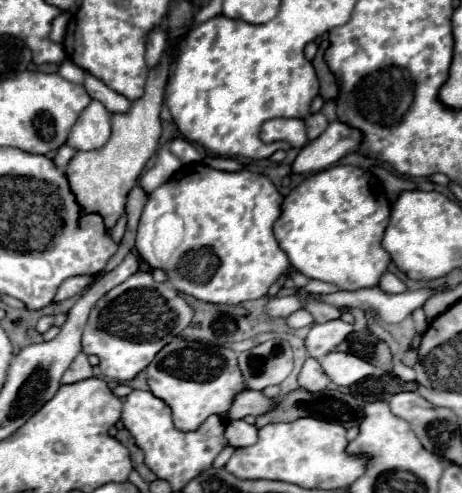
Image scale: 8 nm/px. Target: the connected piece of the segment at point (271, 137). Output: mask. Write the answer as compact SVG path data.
M274 118L274 120L268 120L260 128L260 140L262 142L284 140L294 148L302 148L308 142L304 120L300 120L300 118Z

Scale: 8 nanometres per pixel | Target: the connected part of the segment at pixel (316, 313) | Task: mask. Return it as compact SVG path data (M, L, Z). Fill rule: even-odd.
M308 302L306 310L314 316L314 322L328 322L328 320L336 320L342 316L342 312L334 306L328 306L324 302Z

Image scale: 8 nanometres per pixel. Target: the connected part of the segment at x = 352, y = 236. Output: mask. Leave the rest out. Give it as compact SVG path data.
M332 166L322 172L310 174L298 184L282 204L282 216L274 226L280 248L288 254L290 264L306 278L316 278L334 284L342 290L360 290L378 286L382 274L388 270L390 254L382 248L382 236L390 220L390 202L378 178L356 166Z

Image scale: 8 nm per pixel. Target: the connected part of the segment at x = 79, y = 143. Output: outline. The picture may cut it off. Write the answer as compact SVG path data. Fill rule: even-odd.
M92 100L76 120L66 144L77 151L96 150L110 138L110 112L102 102Z

